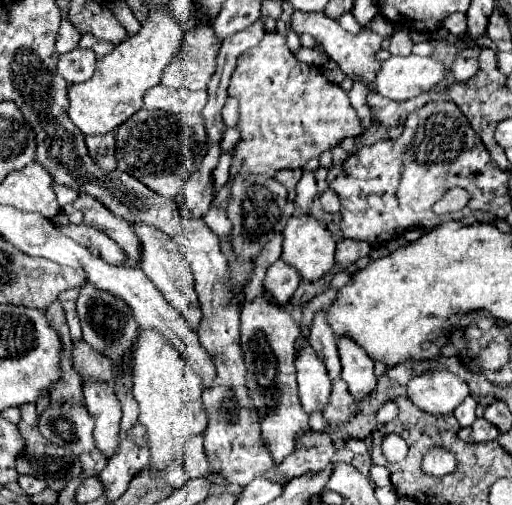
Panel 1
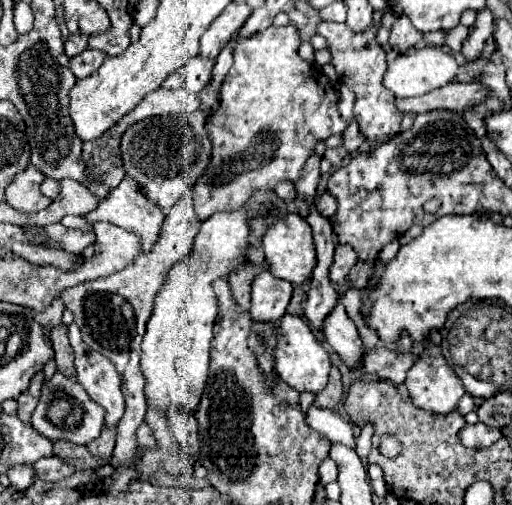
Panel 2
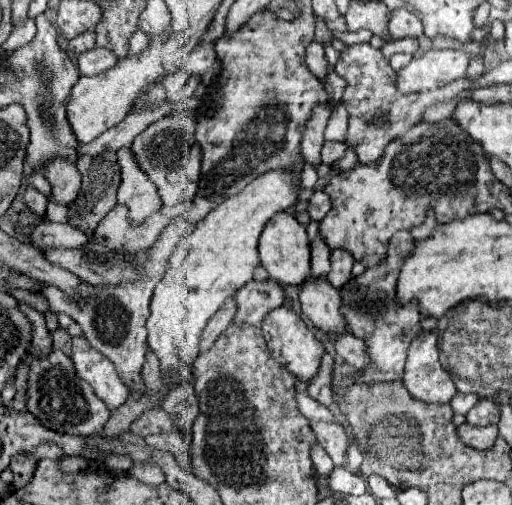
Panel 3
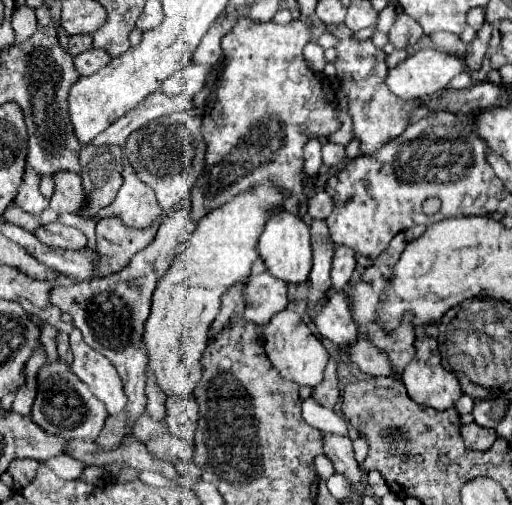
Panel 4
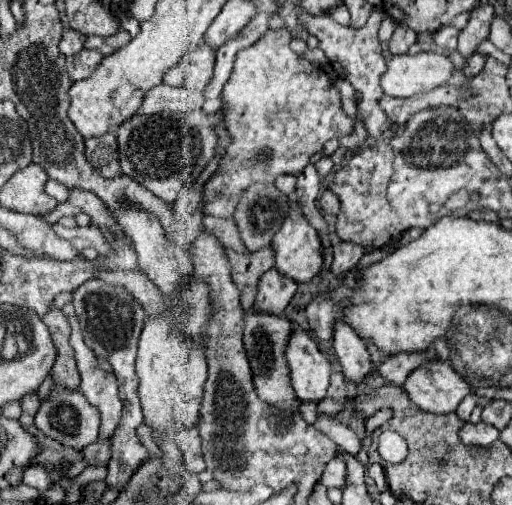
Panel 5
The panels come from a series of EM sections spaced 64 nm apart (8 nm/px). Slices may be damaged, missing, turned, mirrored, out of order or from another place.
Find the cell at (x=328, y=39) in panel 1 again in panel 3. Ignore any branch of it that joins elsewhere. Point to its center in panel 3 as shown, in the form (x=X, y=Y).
(x=371, y=83)

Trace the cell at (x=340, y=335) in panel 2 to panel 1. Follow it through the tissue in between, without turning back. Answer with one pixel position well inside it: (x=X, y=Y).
(x=358, y=367)

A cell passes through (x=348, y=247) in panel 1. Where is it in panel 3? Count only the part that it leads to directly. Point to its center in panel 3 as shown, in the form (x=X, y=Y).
(x=342, y=264)

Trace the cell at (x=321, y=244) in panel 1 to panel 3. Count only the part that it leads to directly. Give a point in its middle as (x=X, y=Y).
(x=284, y=250)

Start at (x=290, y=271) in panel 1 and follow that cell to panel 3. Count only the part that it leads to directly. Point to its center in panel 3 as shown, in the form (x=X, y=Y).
(x=256, y=300)

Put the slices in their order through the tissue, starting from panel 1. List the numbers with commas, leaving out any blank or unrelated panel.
1, 5, 2, 4, 3

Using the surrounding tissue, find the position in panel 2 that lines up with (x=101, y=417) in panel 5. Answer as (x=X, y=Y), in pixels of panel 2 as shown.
(x=101, y=417)

